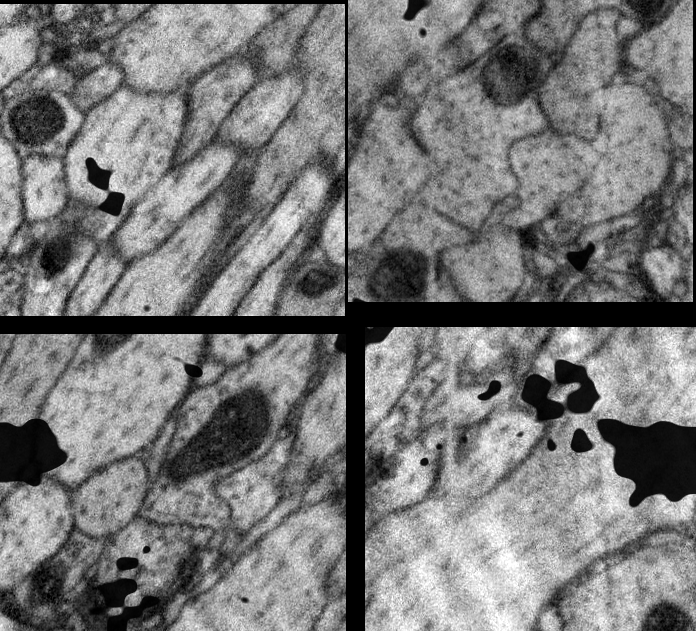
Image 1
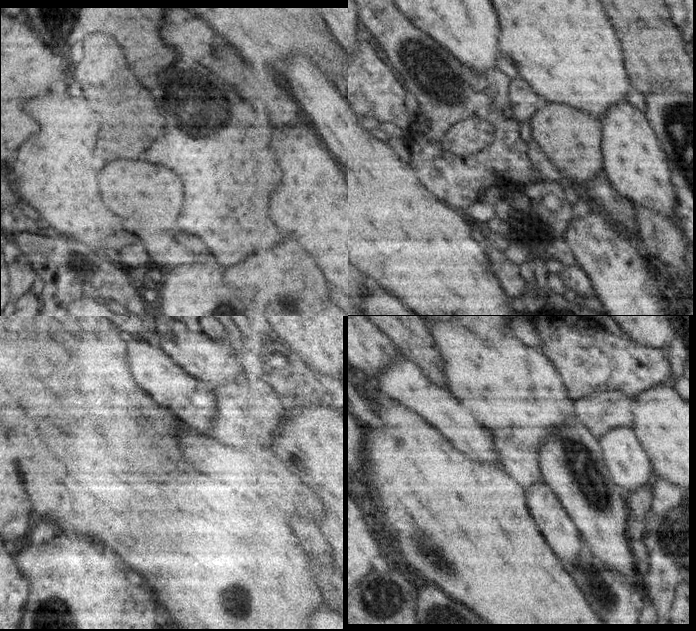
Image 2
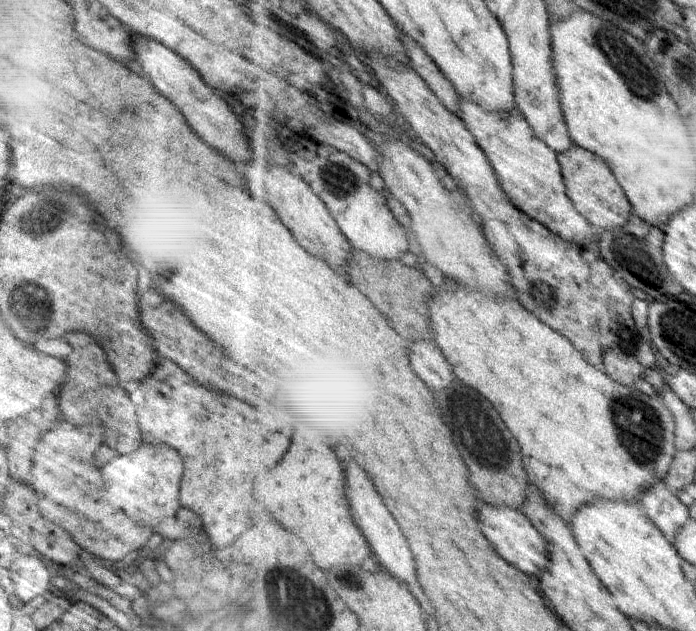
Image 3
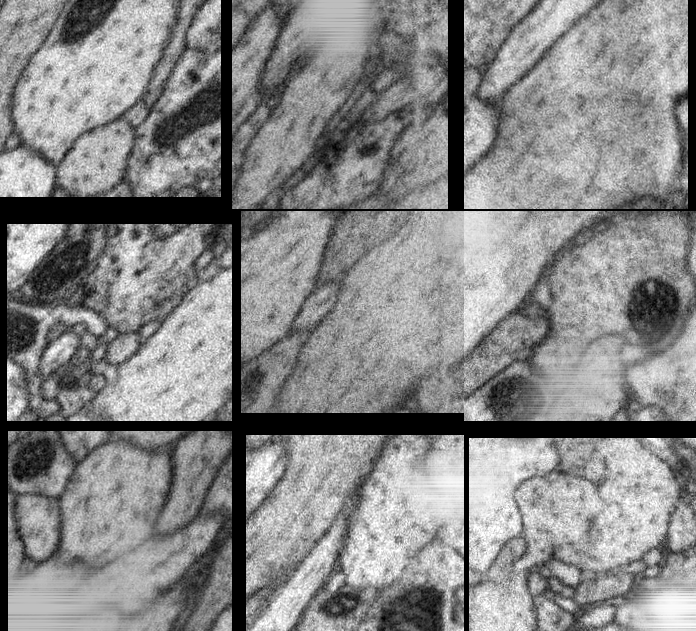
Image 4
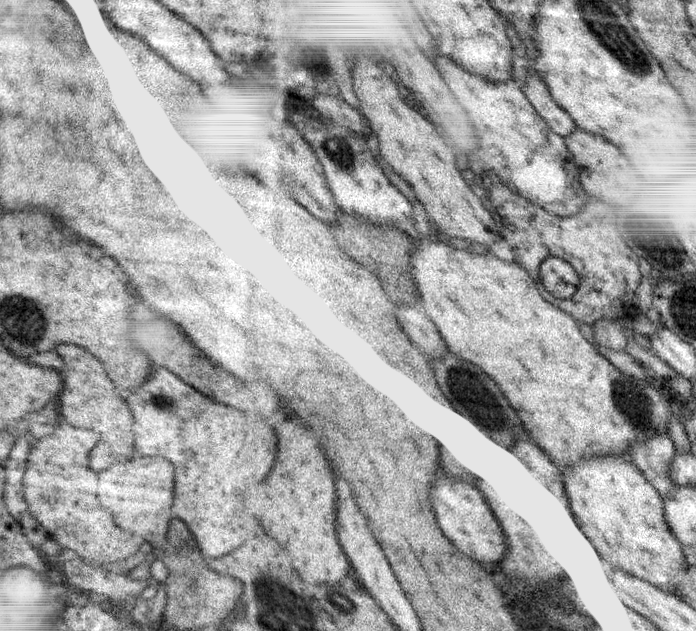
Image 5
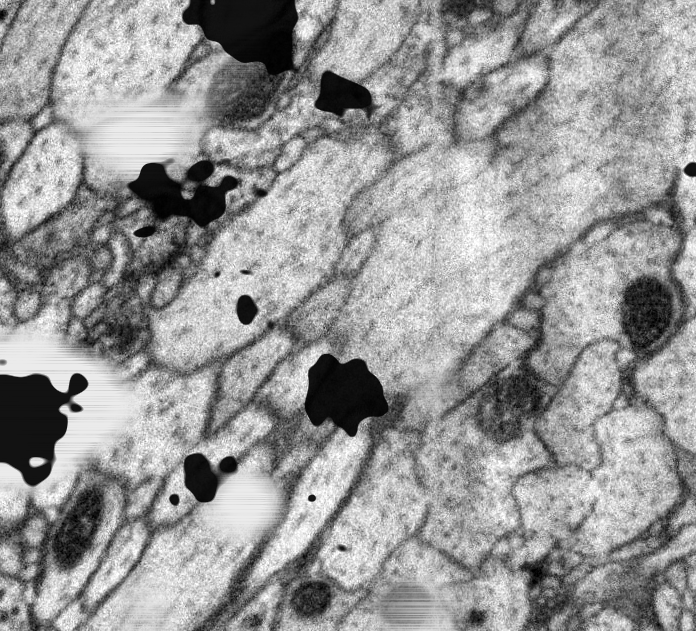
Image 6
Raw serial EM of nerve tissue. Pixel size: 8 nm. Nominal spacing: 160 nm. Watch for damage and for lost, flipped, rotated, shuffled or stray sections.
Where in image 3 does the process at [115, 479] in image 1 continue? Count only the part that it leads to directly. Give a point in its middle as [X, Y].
[590, 188]

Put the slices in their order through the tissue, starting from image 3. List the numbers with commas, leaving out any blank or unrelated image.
3, 5, 4, 1, 6, 2

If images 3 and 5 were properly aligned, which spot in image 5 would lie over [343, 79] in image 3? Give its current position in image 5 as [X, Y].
[357, 66]

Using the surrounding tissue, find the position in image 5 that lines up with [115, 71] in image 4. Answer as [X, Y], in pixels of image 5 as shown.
[575, 80]

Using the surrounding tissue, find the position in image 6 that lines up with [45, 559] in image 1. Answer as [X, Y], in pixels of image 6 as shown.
[48, 226]

